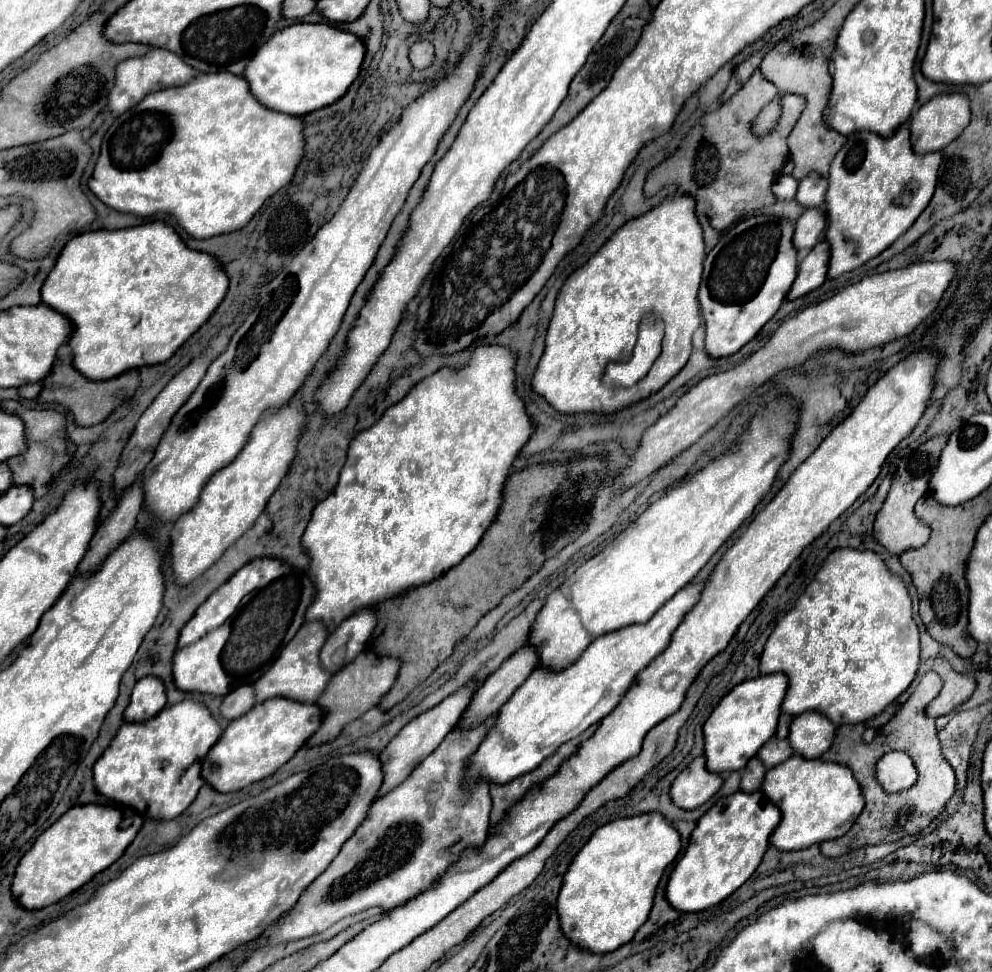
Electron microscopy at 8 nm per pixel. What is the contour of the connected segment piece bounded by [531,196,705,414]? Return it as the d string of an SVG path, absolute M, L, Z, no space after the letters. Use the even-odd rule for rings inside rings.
M673 196L653 208L651 212L629 220L623 224L611 240L595 254L591 260L577 268L563 284L551 324L547 328L545 352L539 360L539 366L533 374L531 386L543 396L557 412L561 414L579 414L579 412L597 412L597 414L615 414L631 404L645 400L647 396L659 392L679 370L687 364L691 354L691 336L699 328L699 302L697 290L703 274L705 244L703 232L695 216L695 200L689 196ZM643 312L655 312L665 324L663 352L653 364L649 374L629 390L607 390L601 386L601 376L611 360L627 360L631 356L633 344L637 340L637 324L643 318Z

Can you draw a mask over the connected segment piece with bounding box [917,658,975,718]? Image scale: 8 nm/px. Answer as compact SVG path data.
M929 658L929 660L921 662L917 676L923 676L929 670L935 670L943 680L943 688L941 688L939 696L927 706L927 714L933 718L949 714L951 710L955 710L957 706L967 702L967 698L975 690L975 680L971 676L955 672L951 668L951 664L943 658Z

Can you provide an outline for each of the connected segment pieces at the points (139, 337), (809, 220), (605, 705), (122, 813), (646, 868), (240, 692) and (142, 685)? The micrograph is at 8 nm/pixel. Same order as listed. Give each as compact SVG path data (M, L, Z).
M145 222L125 230L95 230L71 238L45 278L41 302L71 322L67 344L73 352L73 368L89 380L109 380L129 368L169 360L219 306L227 286L229 278L213 256L187 248L171 226Z
M809 208L801 214L801 218L795 222L795 234L793 234L793 246L797 248L799 256L809 252L825 232L827 220L825 214L817 208Z
M707 580L683 586L645 624L631 624L595 638L595 642L589 644L571 666L563 670L539 666L533 670L521 688L515 690L513 698L501 706L493 728L469 760L467 778L471 778L471 782L485 778L491 784L511 782L513 778L537 768L561 744L577 738L591 724L601 722L607 714L611 714L635 682L637 674L669 646L675 628L699 602L705 582Z
M97 804L73 806L55 824L51 824L45 832L41 832L37 836L37 840L33 842L33 846L19 860L13 882L11 882L13 900L25 910L41 910L41 908L47 908L47 906L63 900L65 896L69 896L71 892L75 892L83 884L87 884L95 874L109 868L125 852L125 848L133 842L141 824L143 824L143 816L127 806L117 806L117 808L97 806Z
M659 812L621 818L597 828L563 876L557 912L565 938L593 954L607 954L627 944L647 920L657 884L679 848L679 832Z
M241 686L237 690L233 690L231 694L227 694L221 702L221 716L225 720L235 720L241 718L249 708L253 708L255 704L255 694L251 686Z
M155 676L141 678L131 694L129 706L125 708L125 722L147 722L165 706L163 682Z

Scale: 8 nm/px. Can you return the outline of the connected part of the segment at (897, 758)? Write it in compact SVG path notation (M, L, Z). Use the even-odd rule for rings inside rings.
M902 751L885 754L876 764L875 776L883 790L897 792L909 788L917 780L917 770L913 760Z

